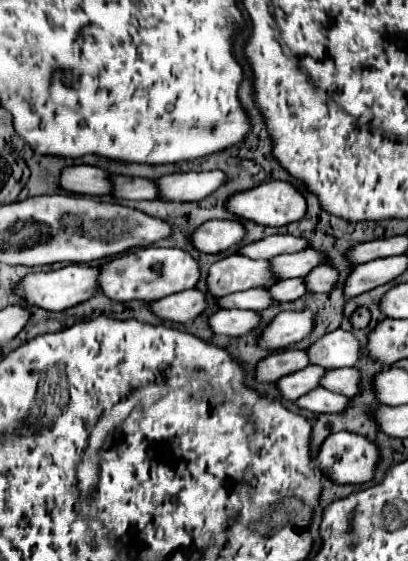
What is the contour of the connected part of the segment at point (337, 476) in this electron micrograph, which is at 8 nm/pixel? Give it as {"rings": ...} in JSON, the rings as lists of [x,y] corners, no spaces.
{"rings":[[[357,433],[329,435],[317,453],[317,469],[337,485],[365,483],[373,477],[379,459],[377,447]]]}

